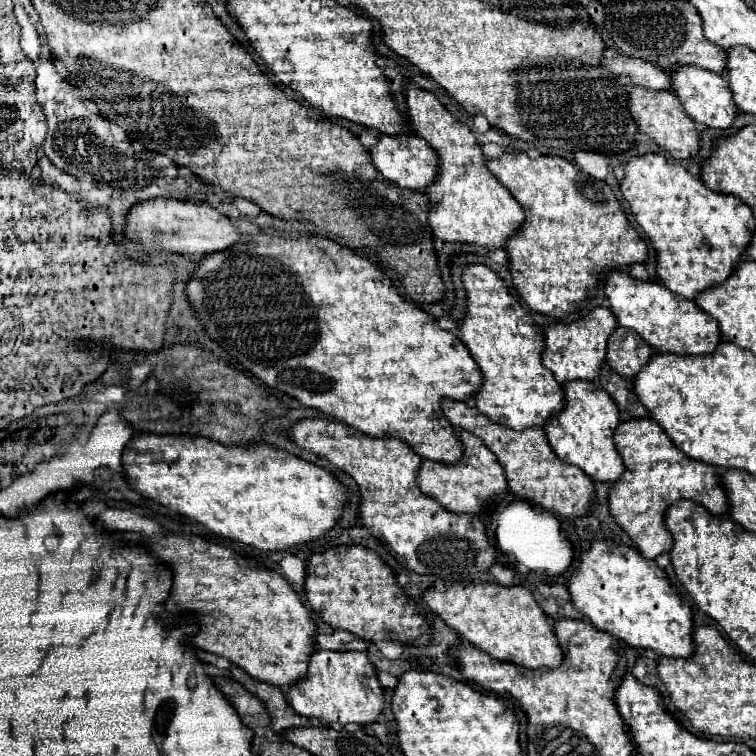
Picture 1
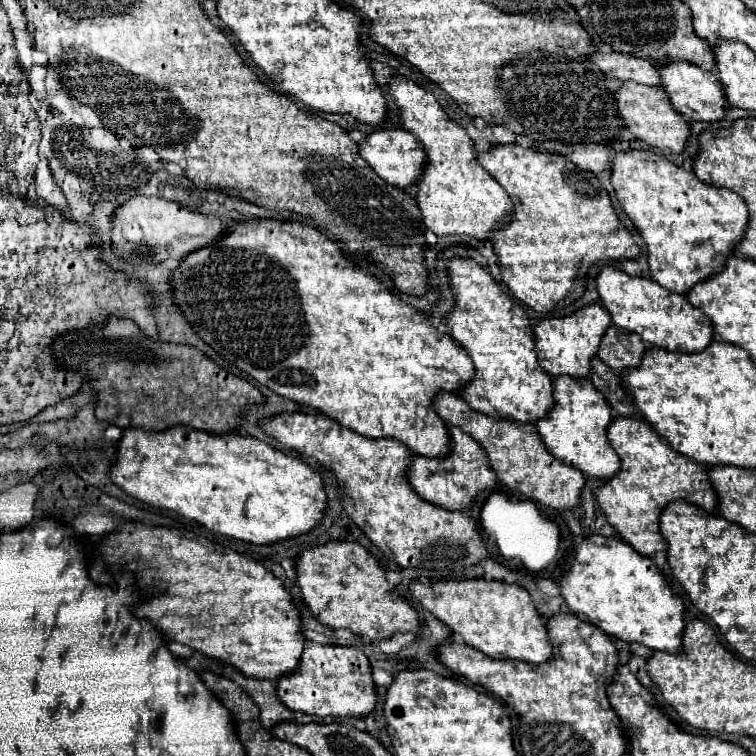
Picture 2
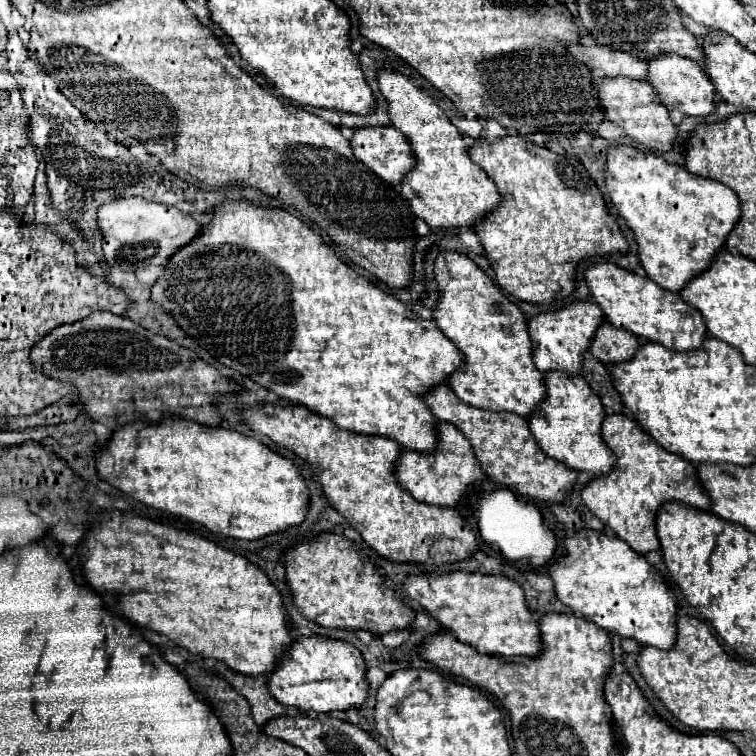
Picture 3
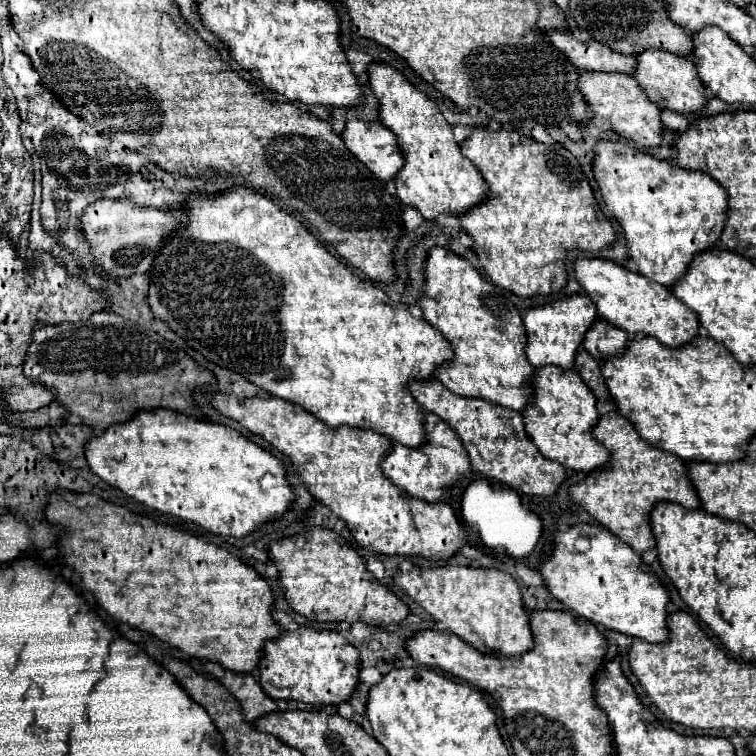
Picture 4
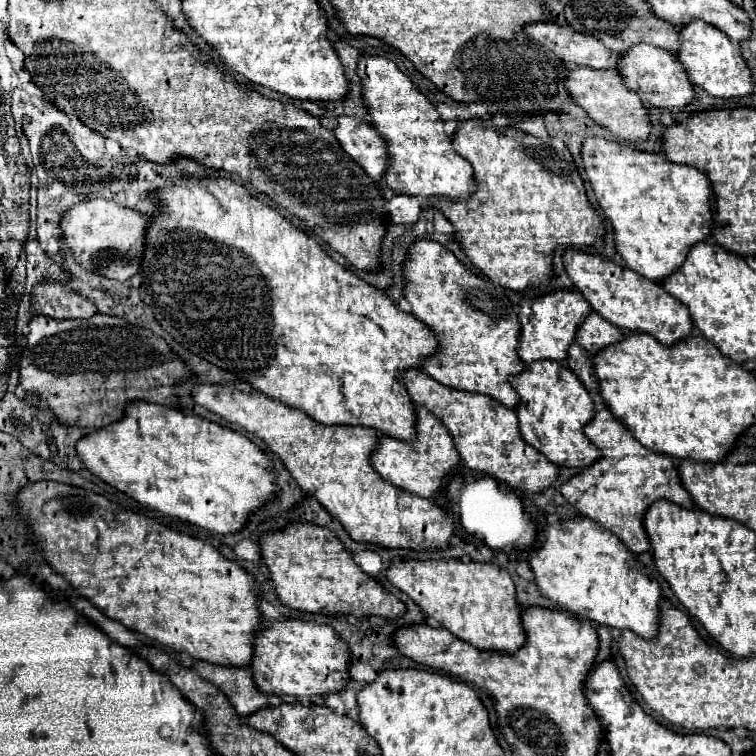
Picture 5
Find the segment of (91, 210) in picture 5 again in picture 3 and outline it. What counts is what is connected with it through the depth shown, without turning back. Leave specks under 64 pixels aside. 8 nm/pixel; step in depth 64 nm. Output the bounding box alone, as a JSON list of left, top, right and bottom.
[96,198,200,272]

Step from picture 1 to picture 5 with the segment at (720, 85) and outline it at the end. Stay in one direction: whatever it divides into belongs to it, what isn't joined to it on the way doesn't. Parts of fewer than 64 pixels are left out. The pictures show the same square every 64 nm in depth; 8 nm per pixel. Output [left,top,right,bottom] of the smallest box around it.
[618,44,694,108]

